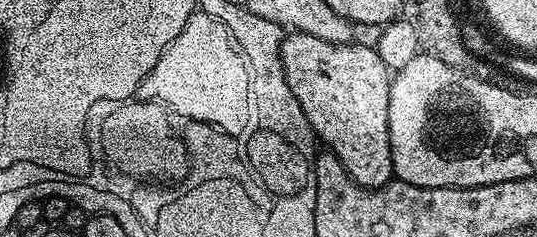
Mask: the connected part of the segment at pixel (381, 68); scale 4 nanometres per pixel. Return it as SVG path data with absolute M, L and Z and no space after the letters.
M290 31L282 39L281 59L285 78L292 87L292 95L296 95L300 107L304 107L304 115L308 115L308 123L312 123L315 138L319 142L323 141L326 144L323 146L337 155L350 178L358 185L363 185L366 189L382 189L389 185L394 177L392 147L388 135L388 95L392 70L380 59L376 49L357 43L324 43L324 39L316 39L316 35Z

